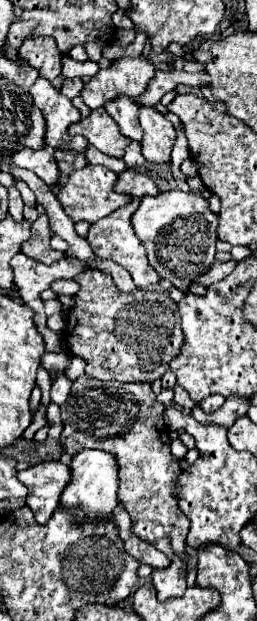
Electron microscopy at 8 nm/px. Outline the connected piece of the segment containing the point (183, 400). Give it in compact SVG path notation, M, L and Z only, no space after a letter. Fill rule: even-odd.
M176 385L174 388L174 399L173 401L180 405L186 411L191 411L194 406L195 402L191 400L187 391L179 385Z

